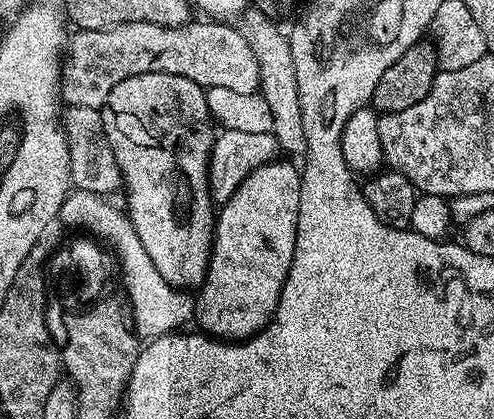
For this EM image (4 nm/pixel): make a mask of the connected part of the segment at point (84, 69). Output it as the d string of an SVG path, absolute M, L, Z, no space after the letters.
M199 19L177 28L130 22L102 30L73 31L60 69L63 103L103 109L110 98L110 90L114 90L118 82L126 82L126 78L134 78L134 74L147 72L178 74L182 78L190 78L190 82L205 90L225 88L237 94L256 92L260 87L260 67L243 31L228 22Z

